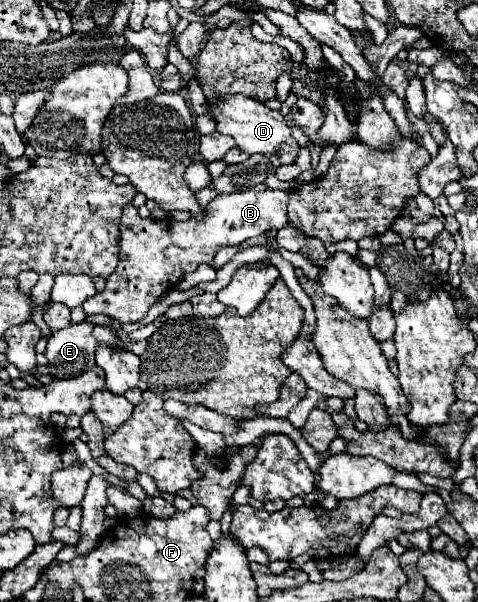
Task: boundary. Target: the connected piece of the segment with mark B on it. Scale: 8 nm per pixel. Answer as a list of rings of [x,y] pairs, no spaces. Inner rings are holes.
[[[264,183],[248,189],[248,191],[238,191],[238,193],[228,193],[228,195],[218,195],[214,197],[208,205],[206,205],[206,215],[202,221],[198,219],[188,219],[188,221],[172,221],[172,219],[142,219],[138,215],[138,211],[134,209],[134,205],[126,205],[122,211],[122,219],[120,219],[120,261],[118,261],[118,269],[108,277],[106,281],[106,289],[94,297],[90,297],[82,307],[86,315],[94,315],[94,313],[104,313],[112,319],[118,319],[120,323],[132,323],[132,321],[140,321],[146,311],[152,307],[152,303],[162,297],[166,291],[174,289],[178,285],[178,281],[186,275],[196,271],[196,267],[200,263],[214,263],[214,255],[218,249],[222,247],[230,247],[236,243],[242,243],[248,237],[258,237],[264,231],[270,229],[282,229],[284,225],[288,225],[288,217],[286,217],[286,205],[288,205],[288,193],[286,191],[274,191],[270,187],[266,187]]]

